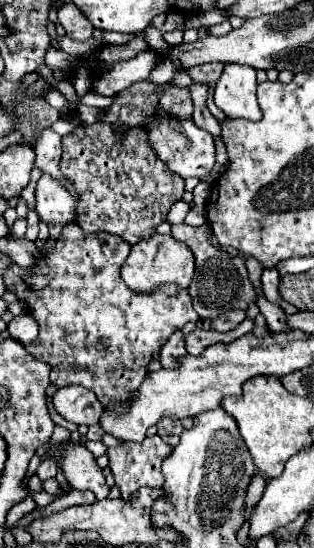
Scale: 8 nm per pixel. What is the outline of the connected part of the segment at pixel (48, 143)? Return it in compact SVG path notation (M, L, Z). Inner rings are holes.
M51 127L43 129L39 133L39 139L37 139L37 145L35 145L35 153L37 153L37 159L35 159L35 165L39 169L43 169L45 173L53 175L57 181L61 181L61 185L65 185L69 193L76 197L76 203L79 200L79 195L73 185L65 183L63 179L63 173L59 169L59 159L61 159L61 135L57 135Z

